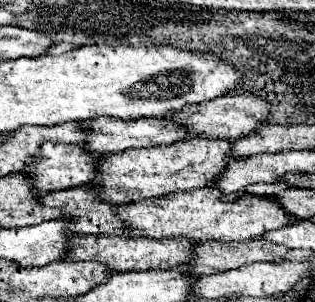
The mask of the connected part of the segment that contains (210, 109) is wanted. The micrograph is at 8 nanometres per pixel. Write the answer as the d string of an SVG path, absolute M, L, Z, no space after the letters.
M222 95L218 99L210 99L210 103L198 103L198 107L186 107L186 111L178 111L178 115L166 115L166 119L186 127L190 131L188 137L208 137L208 139L238 139L250 135L252 129L264 123L270 105L254 95Z

